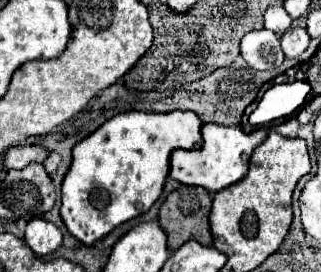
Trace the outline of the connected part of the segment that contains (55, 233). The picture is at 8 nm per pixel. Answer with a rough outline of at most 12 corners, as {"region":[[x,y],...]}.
{"region":[[45,218],[27,222],[25,242],[37,256],[61,246],[63,234]]}

